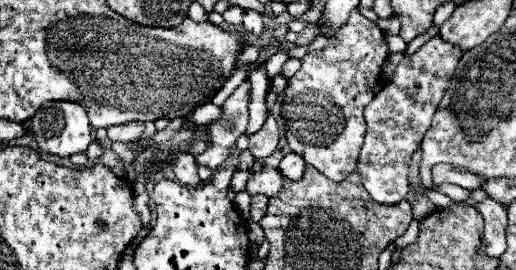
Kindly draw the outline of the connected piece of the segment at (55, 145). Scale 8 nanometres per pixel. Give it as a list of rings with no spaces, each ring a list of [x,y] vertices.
[[[48,101],[44,103],[38,113],[32,117],[32,133],[40,145],[42,151],[58,155],[58,157],[70,157],[74,153],[84,153],[88,145],[92,143],[90,123],[88,115],[82,105],[72,101]]]

